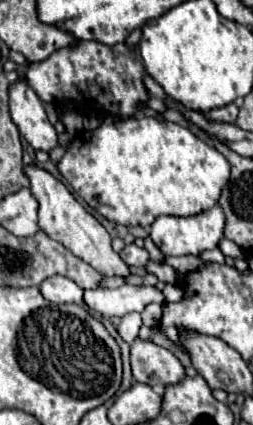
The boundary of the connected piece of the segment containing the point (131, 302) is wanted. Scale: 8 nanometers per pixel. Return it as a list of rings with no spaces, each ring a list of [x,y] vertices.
[[[123,284],[115,290],[85,290],[83,300],[89,310],[99,312],[103,318],[121,318],[131,312],[143,312],[143,308],[151,302],[163,304],[165,296],[155,286]]]

